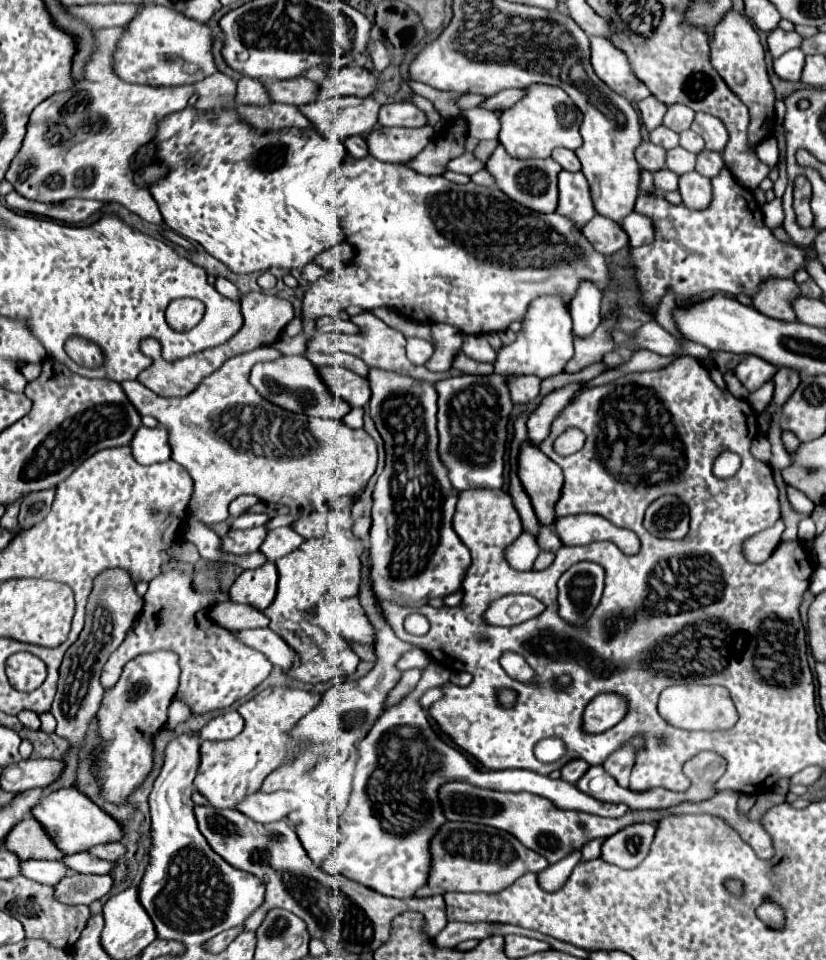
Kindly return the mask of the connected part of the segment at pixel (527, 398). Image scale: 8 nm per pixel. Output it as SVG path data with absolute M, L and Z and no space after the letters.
M511 377L509 391L513 403L531 403L541 393L539 377Z

